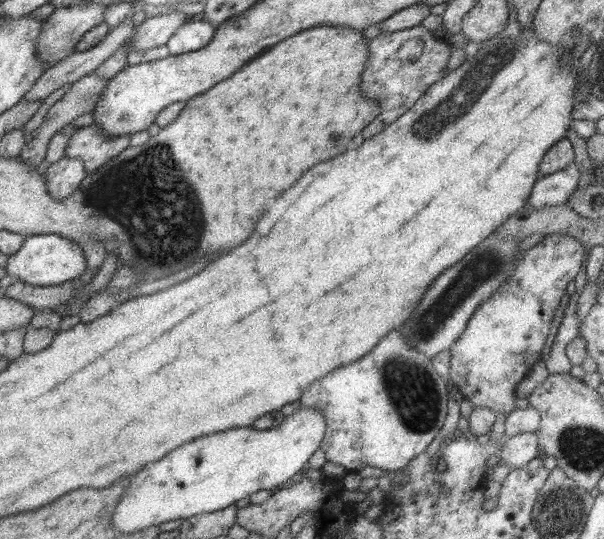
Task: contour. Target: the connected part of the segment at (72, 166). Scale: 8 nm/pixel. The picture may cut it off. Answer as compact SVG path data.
M62 157L50 164L43 176L47 194L56 201L64 199L77 189L85 178L83 163L78 158Z

